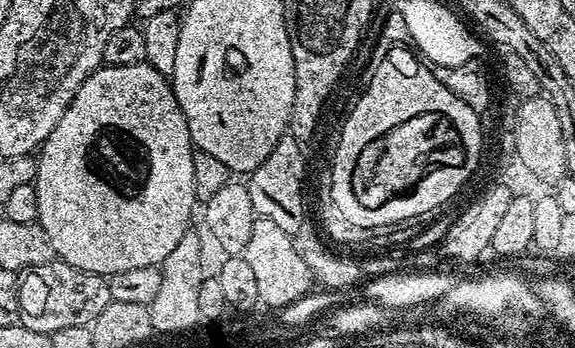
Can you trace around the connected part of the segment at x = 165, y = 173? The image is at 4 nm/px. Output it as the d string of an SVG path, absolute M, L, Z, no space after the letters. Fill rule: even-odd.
M144 62L133 66L101 66L85 82L81 82L81 90L69 102L65 114L61 114L61 122L53 126L49 138L37 152L37 165L33 181L39 217L37 223L49 234L49 242L53 242L53 250L58 259L64 260L69 266L77 266L86 272L96 272L98 276L110 277L121 270L137 270L137 266L162 265L177 242L192 227L191 215L195 212L197 201L193 190L193 158L197 155L191 142L189 126L185 114L175 97L168 77L158 72L153 66Z

